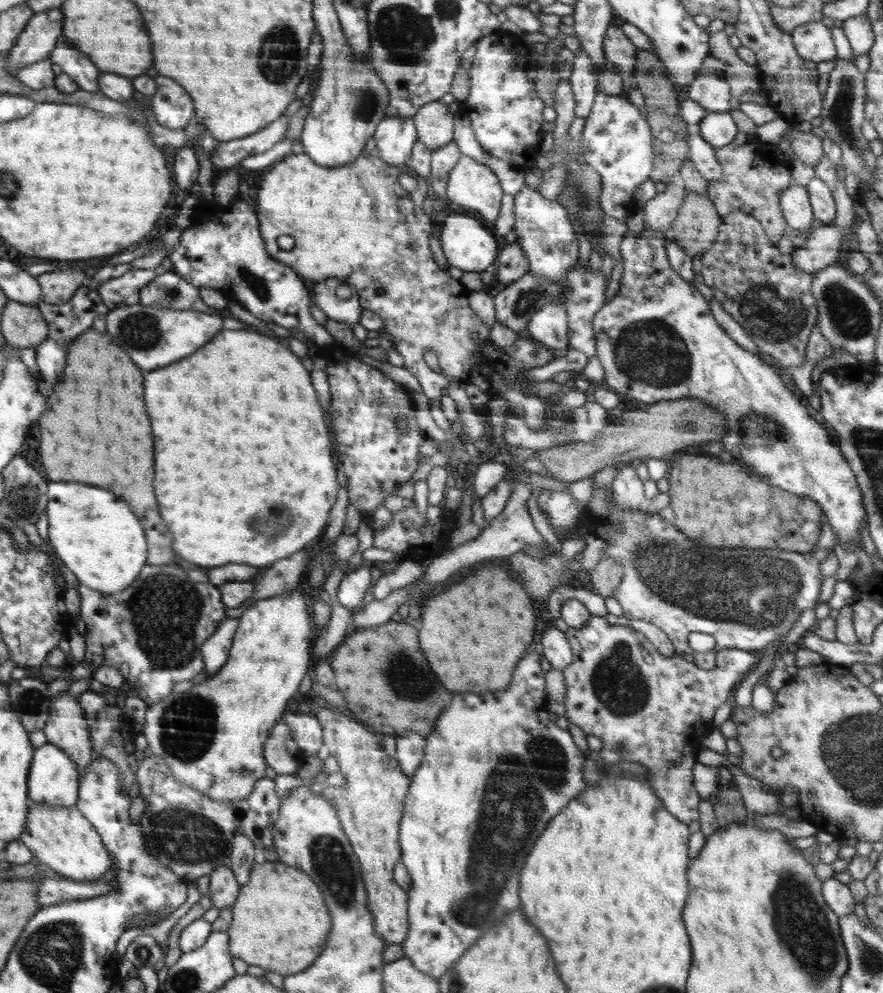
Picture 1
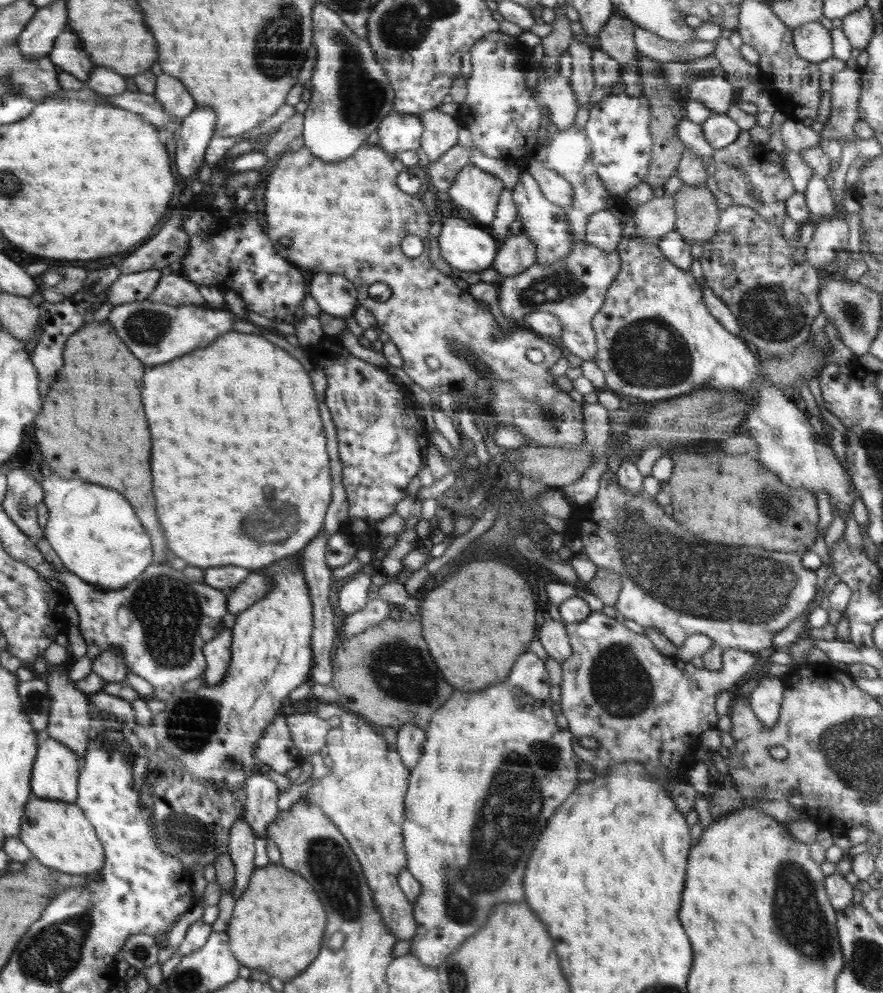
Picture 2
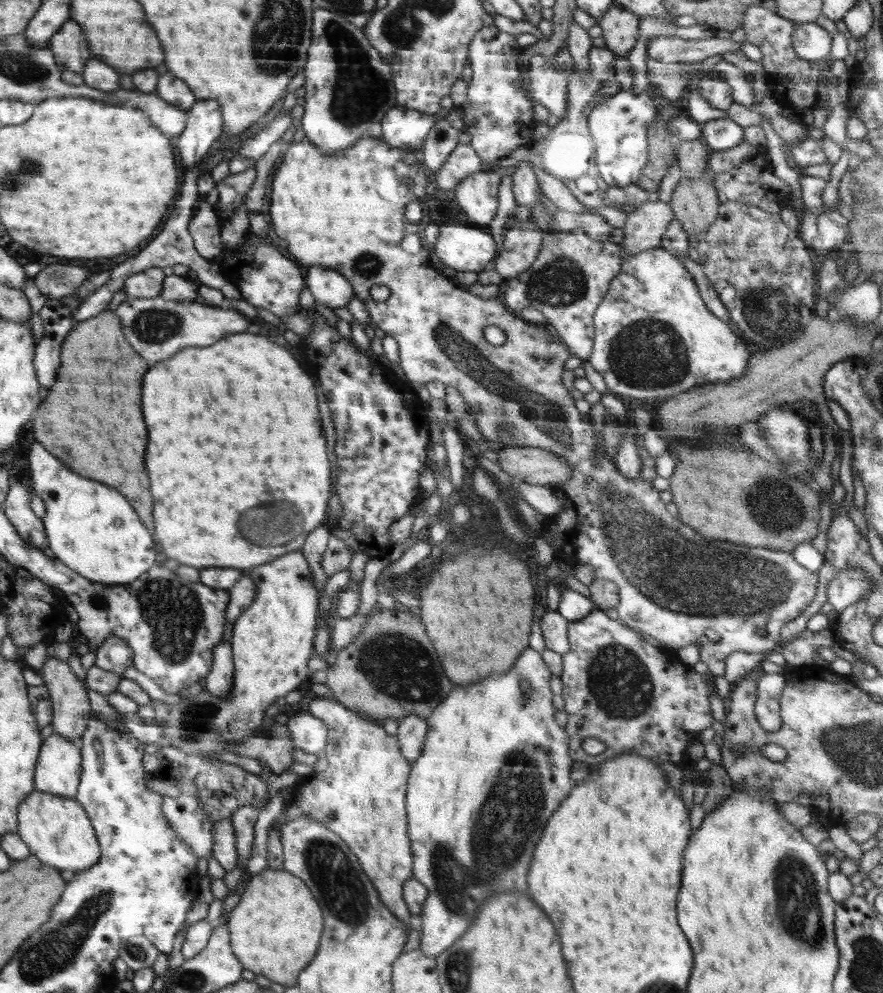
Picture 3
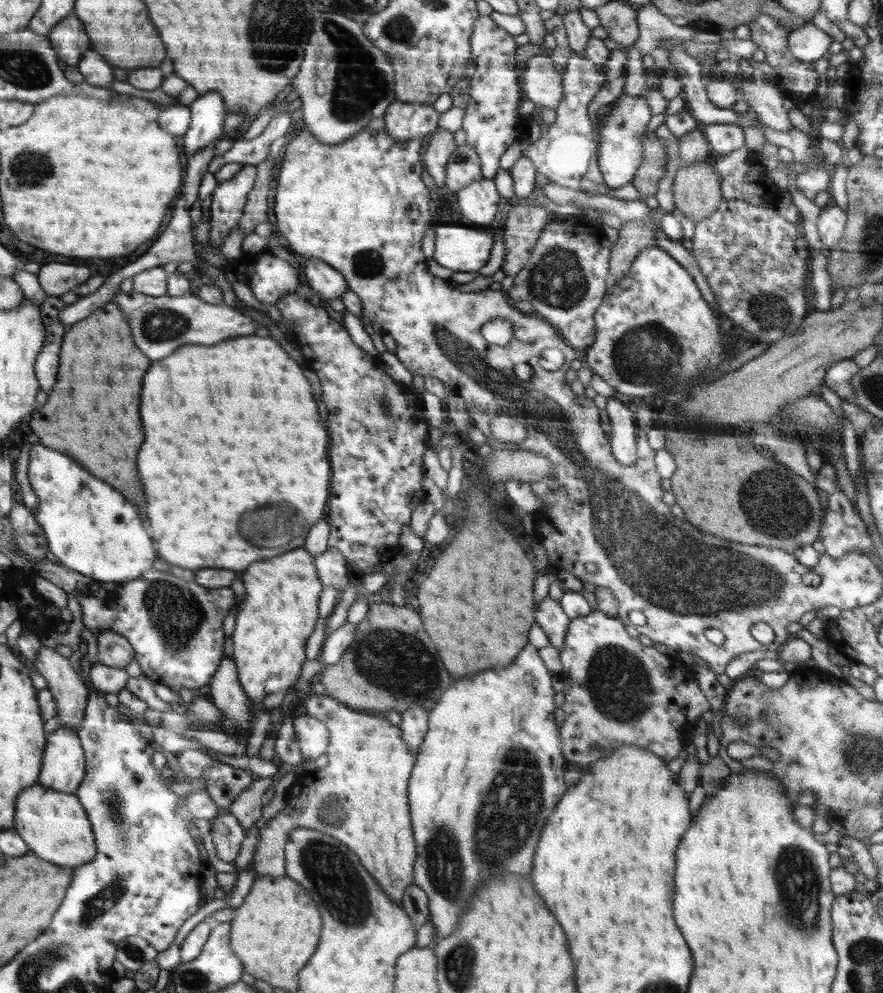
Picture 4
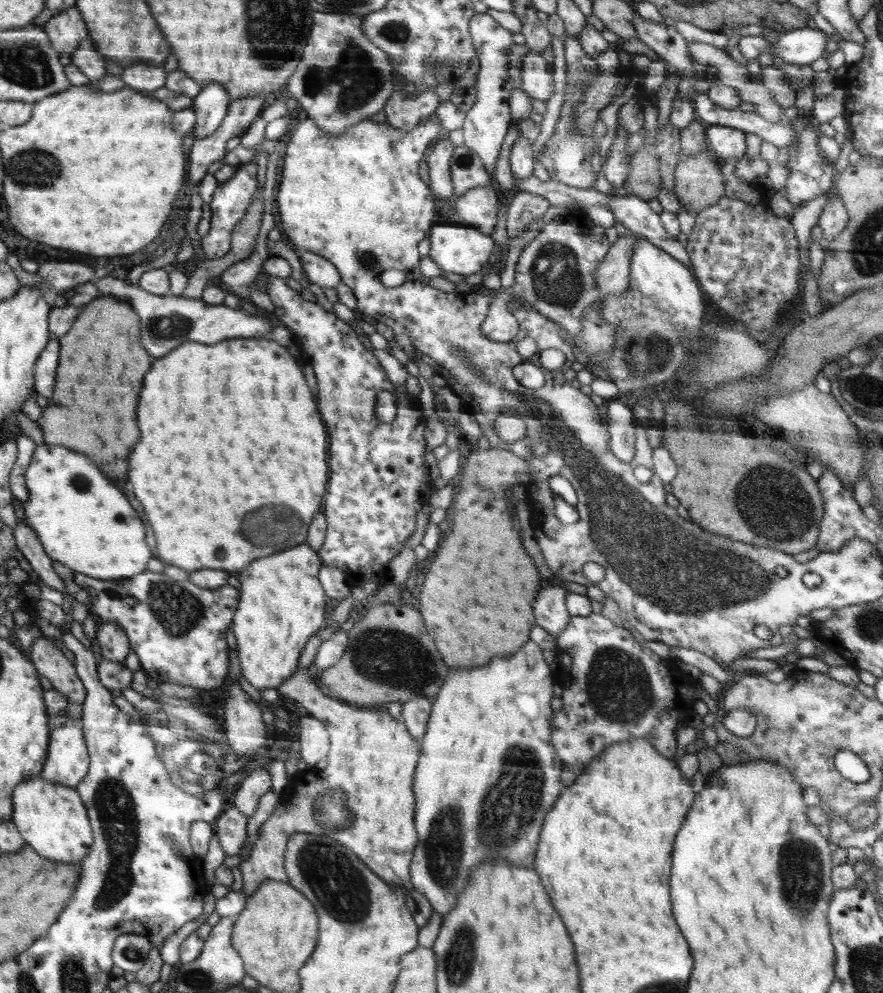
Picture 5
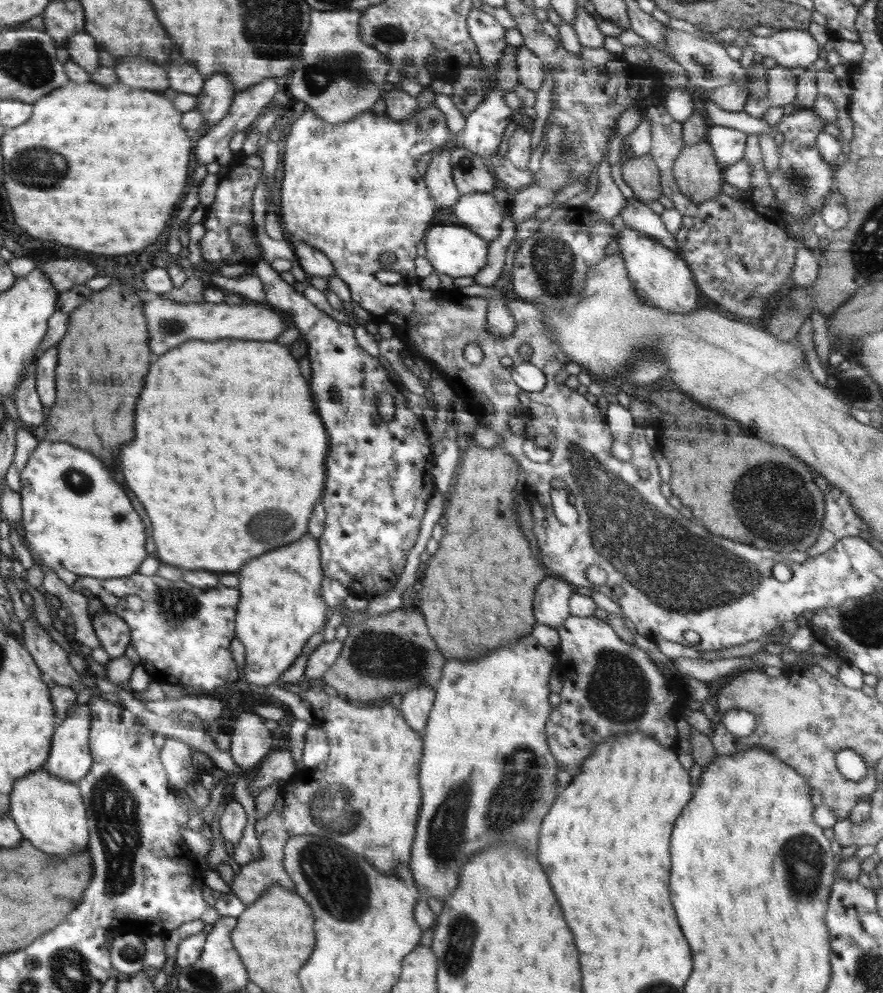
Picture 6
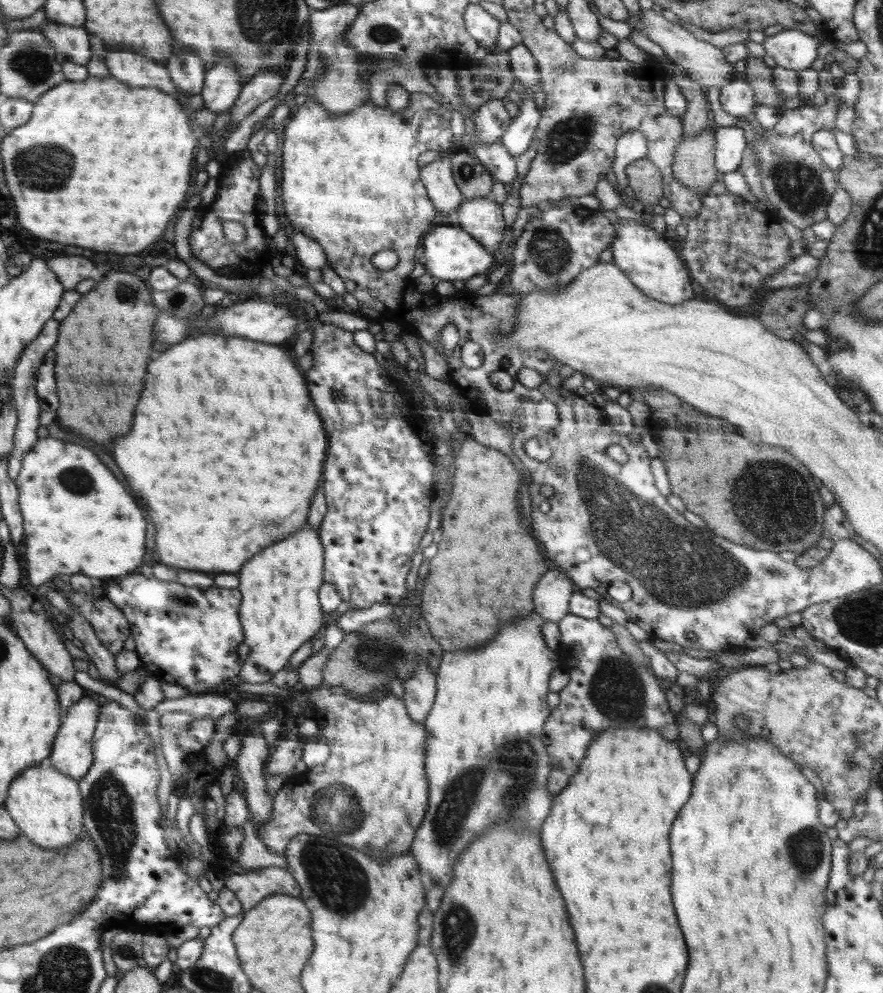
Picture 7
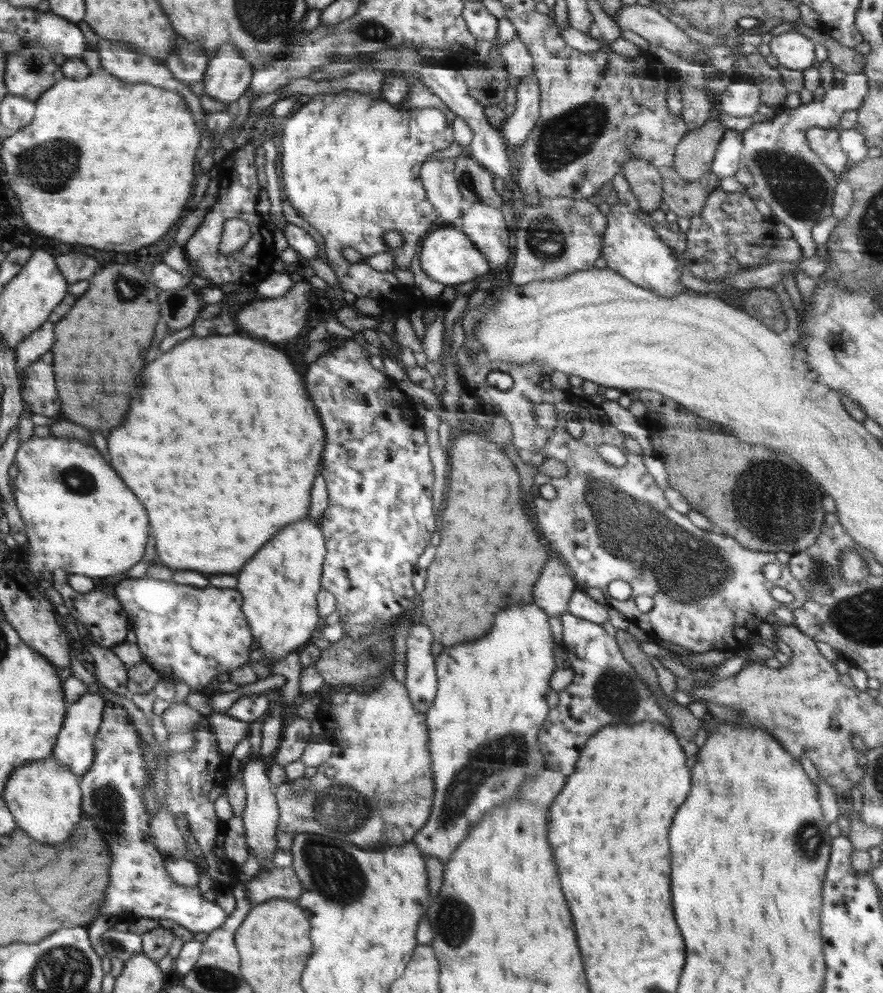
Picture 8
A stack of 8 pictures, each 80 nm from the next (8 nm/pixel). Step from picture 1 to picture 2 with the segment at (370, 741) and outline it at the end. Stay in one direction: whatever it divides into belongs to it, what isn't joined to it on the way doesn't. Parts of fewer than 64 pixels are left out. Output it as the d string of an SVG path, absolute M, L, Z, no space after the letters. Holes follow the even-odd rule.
M336 701L321 702L315 713L325 721L331 722L331 729L327 734L326 748L334 765L329 774L320 778L318 783L310 787L304 798L310 806L320 808L331 821L338 826L341 833L348 840L365 871L365 879L376 900L377 910L384 918L385 927L397 935L398 940L411 940L417 933L417 921L413 917L413 905L407 898L400 885L400 874L406 869L406 853L404 843L404 796L408 788L408 767L402 762L396 747L390 745L380 734L376 734L360 716L352 712L344 712Z

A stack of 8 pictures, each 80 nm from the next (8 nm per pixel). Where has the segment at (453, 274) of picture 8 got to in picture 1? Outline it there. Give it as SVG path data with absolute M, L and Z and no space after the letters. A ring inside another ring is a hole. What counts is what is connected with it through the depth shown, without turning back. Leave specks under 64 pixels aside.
M450 210L439 240L450 266L466 272L481 273L498 256L492 232L460 210Z

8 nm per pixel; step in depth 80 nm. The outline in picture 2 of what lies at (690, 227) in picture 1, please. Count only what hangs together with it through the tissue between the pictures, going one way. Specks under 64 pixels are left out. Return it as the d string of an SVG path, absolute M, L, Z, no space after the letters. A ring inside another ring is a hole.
M683 185L674 195L675 225L683 241L692 246L706 244L716 232L719 208L706 186Z

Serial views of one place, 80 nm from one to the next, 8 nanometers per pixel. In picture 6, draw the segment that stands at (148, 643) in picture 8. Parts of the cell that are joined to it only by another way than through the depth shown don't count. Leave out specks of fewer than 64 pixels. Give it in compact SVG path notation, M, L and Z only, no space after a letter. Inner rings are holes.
M144 574L113 579L80 576L75 588L95 595L104 610L122 617L130 627L131 645L140 656L140 665L152 681L192 686L208 694L222 684L237 680L238 672L230 652L236 608L241 602L237 588L219 584L212 590L200 590L184 580L170 582Z

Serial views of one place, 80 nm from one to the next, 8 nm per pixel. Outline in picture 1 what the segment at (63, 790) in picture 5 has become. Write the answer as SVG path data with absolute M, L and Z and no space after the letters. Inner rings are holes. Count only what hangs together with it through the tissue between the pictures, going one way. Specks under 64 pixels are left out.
M30 804L30 815L28 824L19 838L28 848L29 851L37 858L39 863L47 864L52 870L66 876L73 881L88 882L100 878L111 868L112 859L109 857L109 851L106 850L104 840L101 834L98 834L96 827L81 814L75 807L50 806L50 804Z

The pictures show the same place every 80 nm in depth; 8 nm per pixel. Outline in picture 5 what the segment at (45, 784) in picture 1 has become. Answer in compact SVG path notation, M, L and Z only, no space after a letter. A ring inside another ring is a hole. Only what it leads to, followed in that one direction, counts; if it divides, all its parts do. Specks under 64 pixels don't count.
M69 719L52 732L42 778L74 789L86 776L89 758L80 720Z

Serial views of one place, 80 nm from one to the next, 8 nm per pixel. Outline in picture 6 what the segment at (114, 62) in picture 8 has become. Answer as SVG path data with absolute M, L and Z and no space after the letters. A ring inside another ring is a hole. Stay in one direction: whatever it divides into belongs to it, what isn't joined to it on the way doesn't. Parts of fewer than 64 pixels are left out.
M126 58L115 66L118 80L133 89L160 92L170 86L167 69L150 62L140 62L140 58Z

